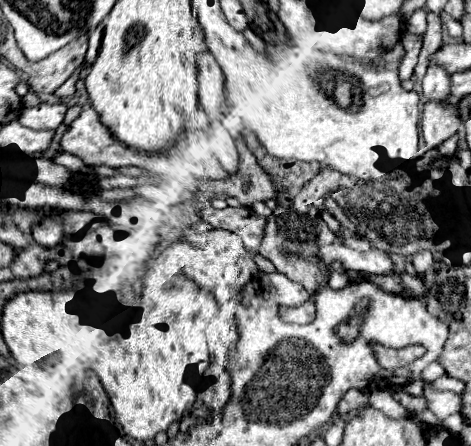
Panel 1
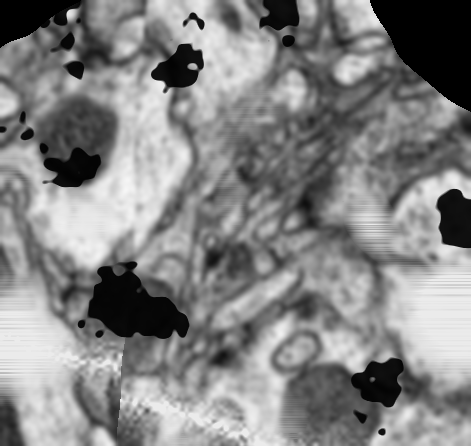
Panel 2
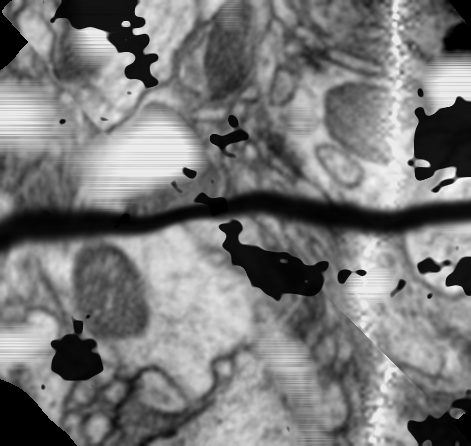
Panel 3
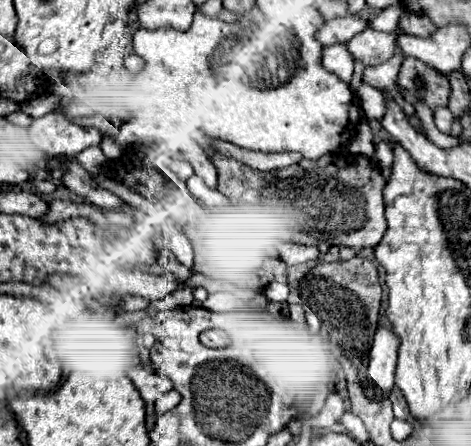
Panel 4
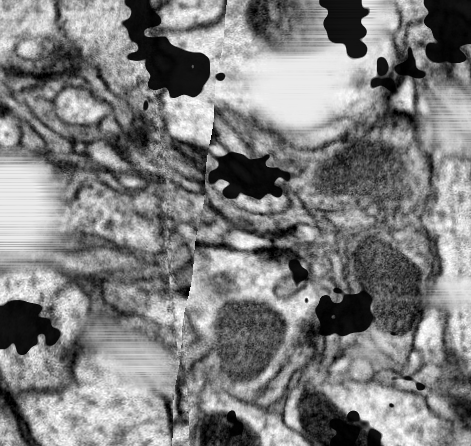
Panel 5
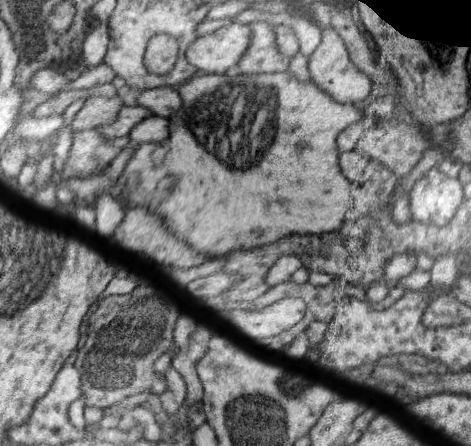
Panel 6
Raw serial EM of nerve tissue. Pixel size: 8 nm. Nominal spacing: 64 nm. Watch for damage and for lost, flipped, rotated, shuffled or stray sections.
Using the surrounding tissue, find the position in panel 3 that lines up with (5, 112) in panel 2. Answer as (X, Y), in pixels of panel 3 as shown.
(43, 317)

